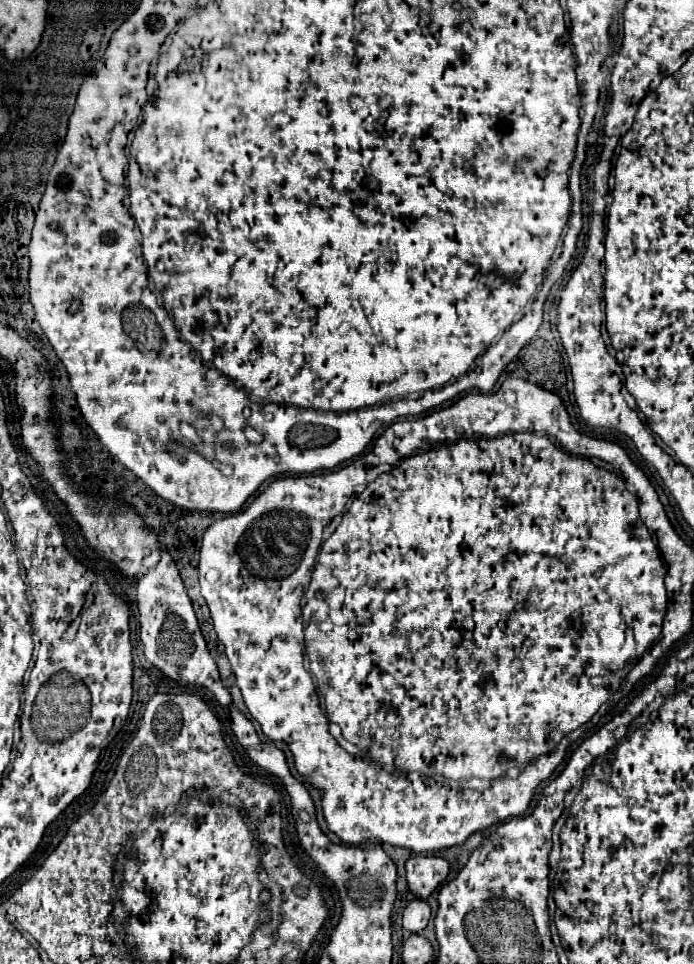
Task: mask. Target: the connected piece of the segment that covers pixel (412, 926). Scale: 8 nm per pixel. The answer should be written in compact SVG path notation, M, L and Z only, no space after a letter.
M421 899L411 901L403 913L403 927L410 933L421 933L429 922L429 905Z

